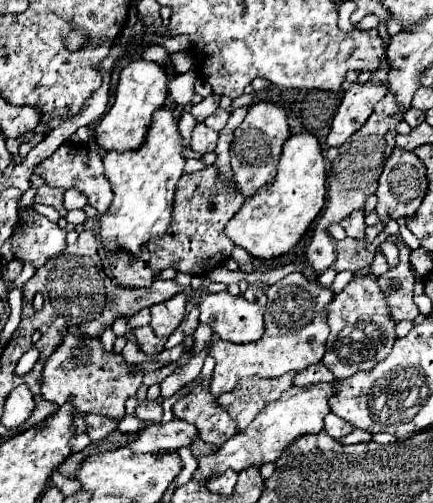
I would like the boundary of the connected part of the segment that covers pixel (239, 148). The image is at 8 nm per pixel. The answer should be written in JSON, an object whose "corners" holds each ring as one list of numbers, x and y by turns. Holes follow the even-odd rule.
{"corners":[[259,102,249,106,247,116,243,124,235,130,235,138,231,142,231,168,235,172,235,184,245,198,257,194,261,186,273,182,277,174,281,148,289,136,291,134,289,134,287,116,281,106,275,106,269,102],[253,130,259,130,259,132,253,132]]}

